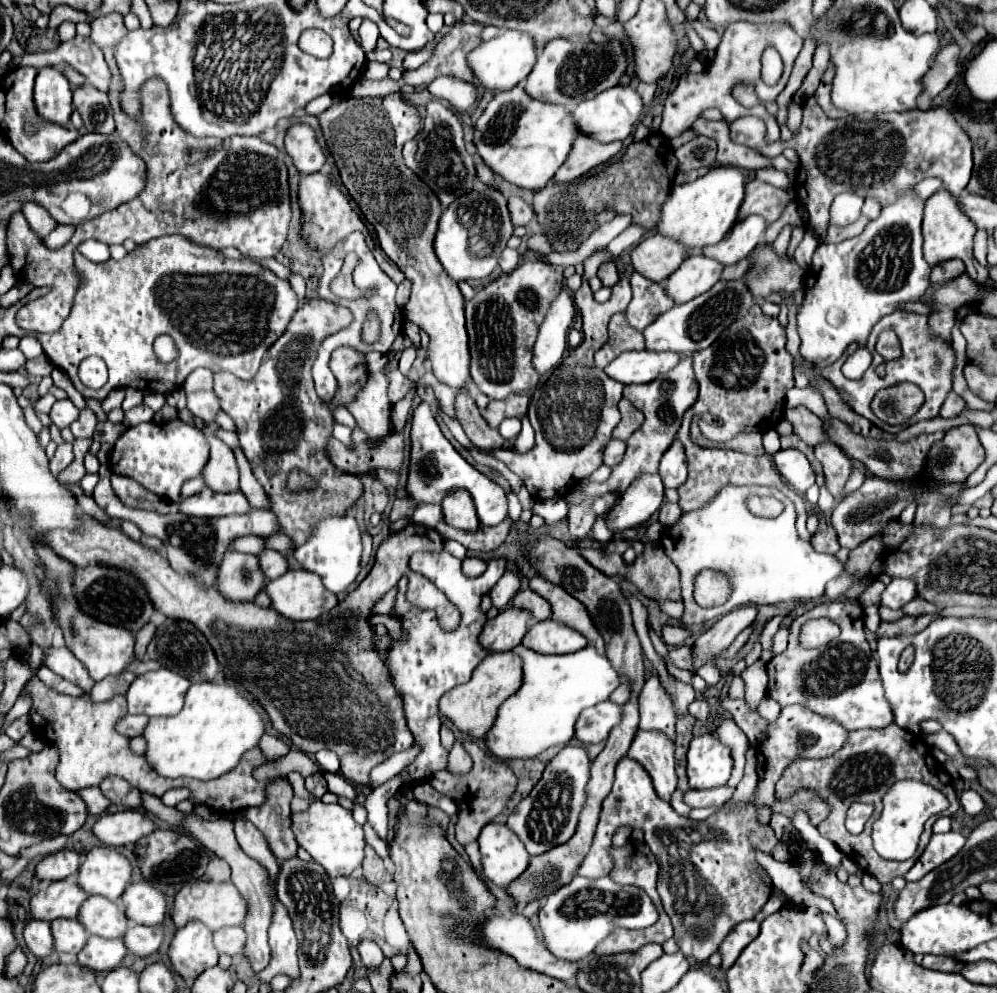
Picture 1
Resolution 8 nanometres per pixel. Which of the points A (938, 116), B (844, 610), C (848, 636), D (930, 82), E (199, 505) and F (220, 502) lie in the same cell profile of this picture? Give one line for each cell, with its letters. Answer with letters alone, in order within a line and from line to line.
A
B C
D
E F

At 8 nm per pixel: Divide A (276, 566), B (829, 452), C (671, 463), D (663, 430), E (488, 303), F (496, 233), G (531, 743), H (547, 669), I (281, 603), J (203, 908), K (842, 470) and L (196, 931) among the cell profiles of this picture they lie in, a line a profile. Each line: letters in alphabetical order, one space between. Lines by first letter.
A
B K
C
D
E
F
G H
I
J
L

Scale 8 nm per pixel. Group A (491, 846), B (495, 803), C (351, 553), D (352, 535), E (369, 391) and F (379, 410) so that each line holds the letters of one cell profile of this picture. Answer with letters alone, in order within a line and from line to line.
A
B
C D
E F

